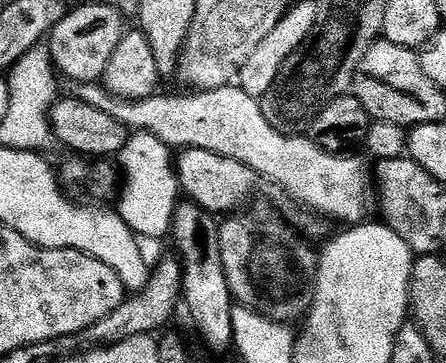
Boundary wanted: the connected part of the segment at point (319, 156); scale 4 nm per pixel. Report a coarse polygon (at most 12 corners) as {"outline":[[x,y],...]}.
{"outline":[[239,84],[74,95],[173,150],[202,148],[345,226],[372,209],[356,155],[276,129]]}

